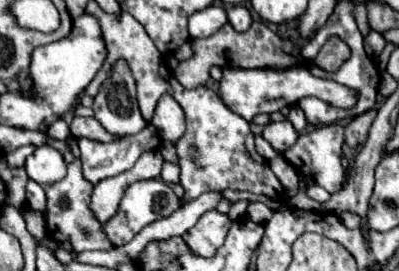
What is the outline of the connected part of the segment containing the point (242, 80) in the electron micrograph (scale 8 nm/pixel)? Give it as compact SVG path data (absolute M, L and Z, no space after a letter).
M293 65L287 69L223 69L223 77L219 81L219 97L221 101L237 115L241 115L247 123L253 121L259 113L273 113L279 111L285 105L295 105L303 97L317 97L333 107L339 109L351 109L357 103L359 93L355 89L349 89L341 83L335 83L331 79L319 79L309 73L305 65Z

